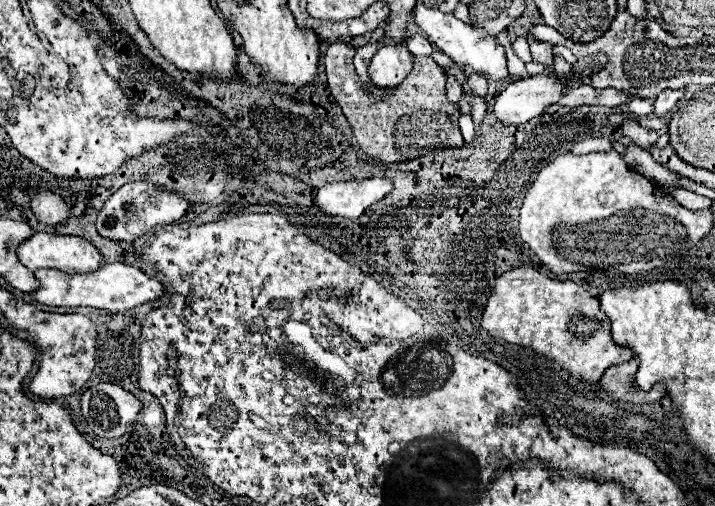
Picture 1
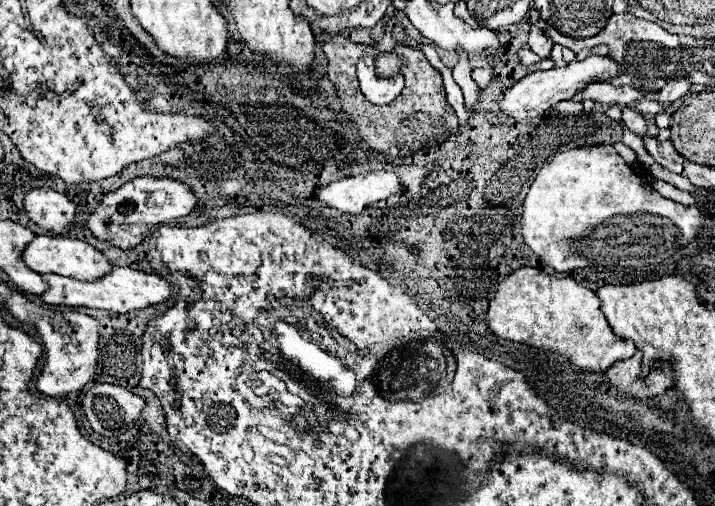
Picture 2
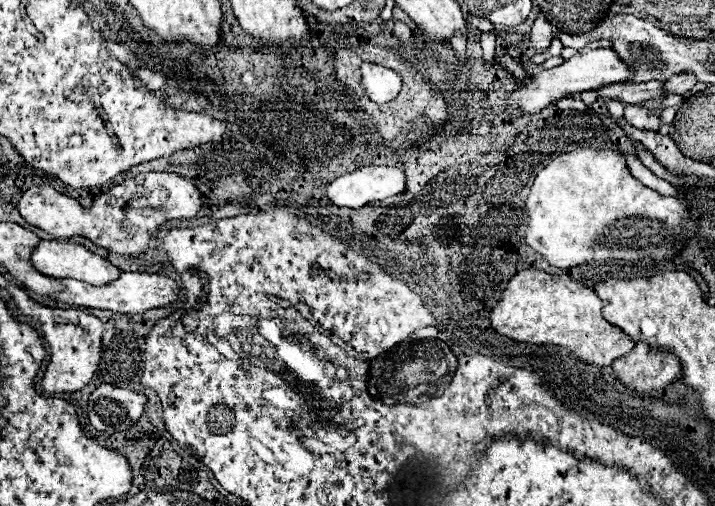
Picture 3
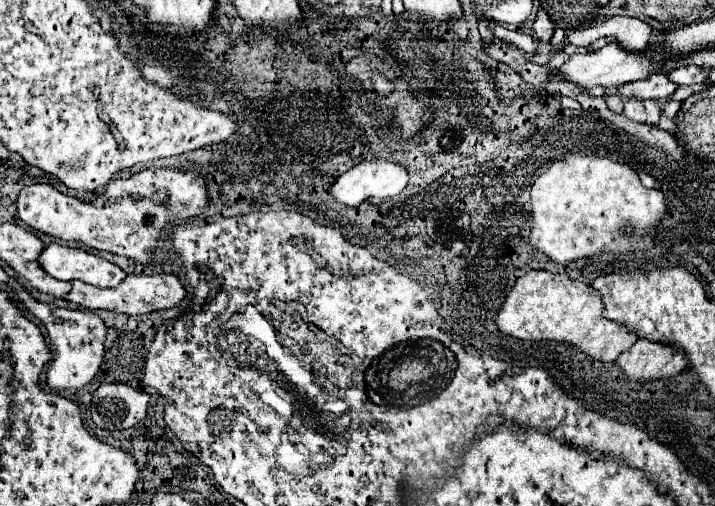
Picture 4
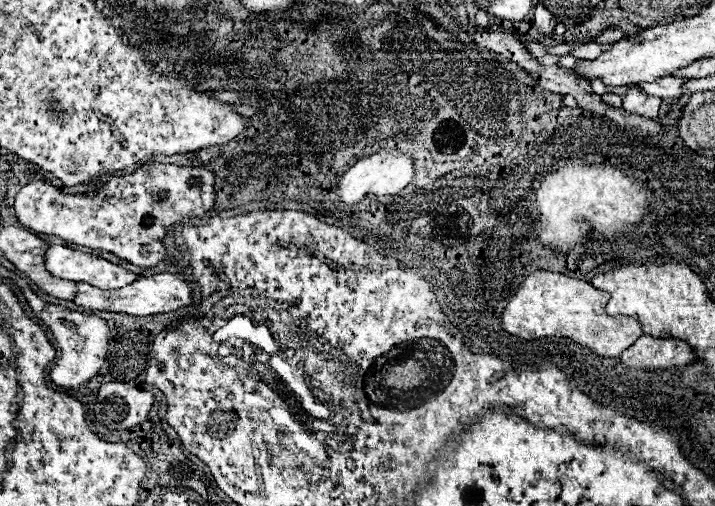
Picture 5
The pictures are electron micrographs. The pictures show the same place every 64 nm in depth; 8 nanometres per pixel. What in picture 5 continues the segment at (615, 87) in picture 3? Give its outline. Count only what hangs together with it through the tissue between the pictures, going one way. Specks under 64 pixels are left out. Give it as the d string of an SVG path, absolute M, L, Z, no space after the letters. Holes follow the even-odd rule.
M668 76L668 78L660 78L656 82L644 82L640 84L640 88L644 92L648 92L650 96L660 96L660 98L680 98L680 92L682 92L682 84L684 80L680 78L674 78L674 76Z

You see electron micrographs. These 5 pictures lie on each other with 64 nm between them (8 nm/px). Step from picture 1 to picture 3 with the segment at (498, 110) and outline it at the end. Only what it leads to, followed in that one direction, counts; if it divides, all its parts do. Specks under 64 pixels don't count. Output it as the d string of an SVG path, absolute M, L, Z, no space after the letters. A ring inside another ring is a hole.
M598 48L598 50L590 50L582 56L576 54L556 68L532 74L528 78L528 82L522 82L518 86L518 90L514 90L510 94L508 104L514 104L520 110L520 114L536 114L562 98L570 98L572 94L594 90L594 88L600 88L606 84L626 82L630 76L632 76L632 72L628 70L628 66L618 58L618 54L612 48Z

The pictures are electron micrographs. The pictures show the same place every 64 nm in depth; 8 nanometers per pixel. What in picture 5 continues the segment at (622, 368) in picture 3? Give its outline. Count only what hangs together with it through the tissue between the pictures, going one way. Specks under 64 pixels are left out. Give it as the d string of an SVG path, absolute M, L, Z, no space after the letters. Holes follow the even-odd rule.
M640 336L632 348L624 350L620 360L628 368L640 368L640 370L670 370L670 368L682 368L686 364L694 362L694 352L686 342L674 340L674 338L652 338L652 336Z

